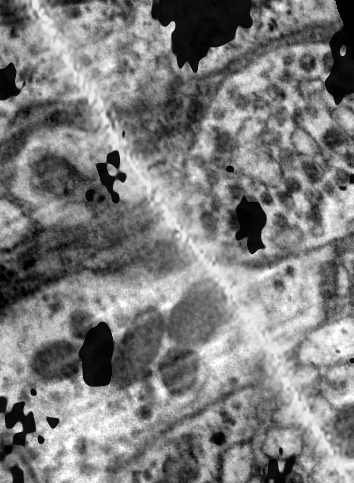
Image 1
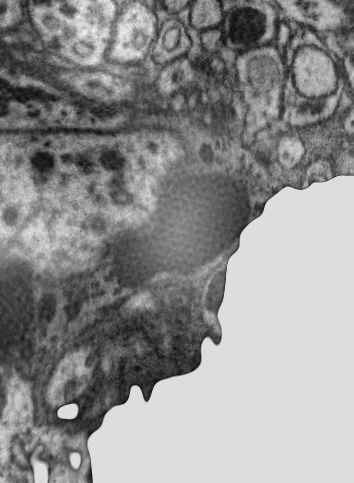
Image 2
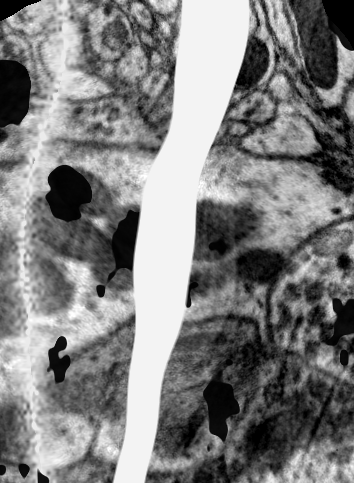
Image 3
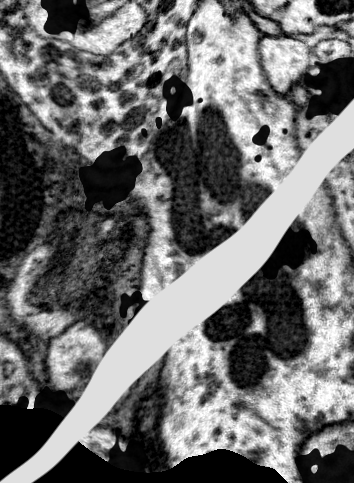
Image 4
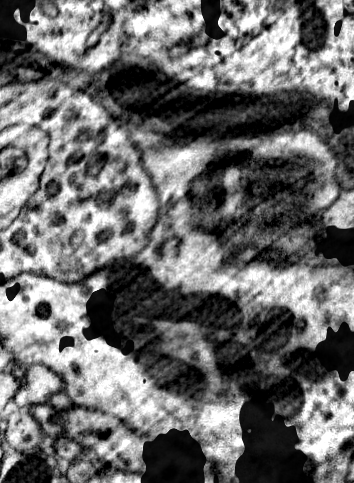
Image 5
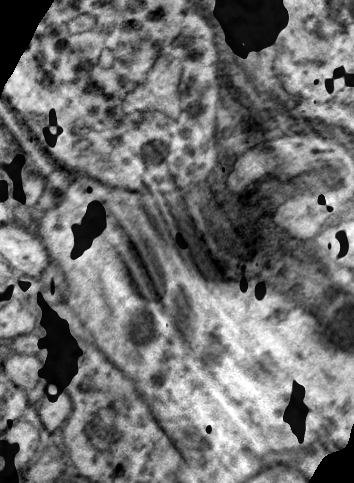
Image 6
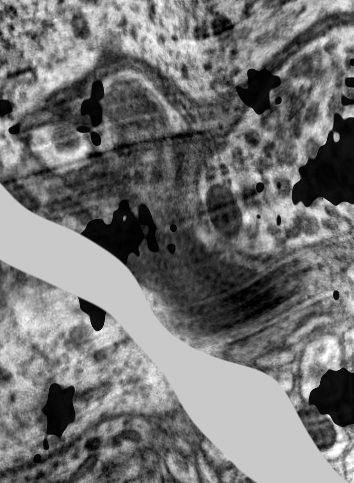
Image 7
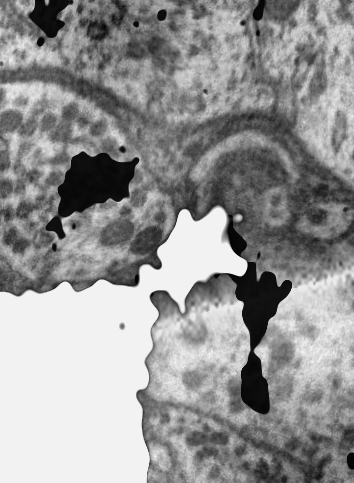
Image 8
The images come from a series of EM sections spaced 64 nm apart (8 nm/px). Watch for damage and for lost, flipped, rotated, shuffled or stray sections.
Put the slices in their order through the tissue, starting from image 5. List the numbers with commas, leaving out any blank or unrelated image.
5, 4, 3, 1, 6, 8, 7, 2

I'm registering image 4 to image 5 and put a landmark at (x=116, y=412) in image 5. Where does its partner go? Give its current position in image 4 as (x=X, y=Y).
(x=294, y=145)

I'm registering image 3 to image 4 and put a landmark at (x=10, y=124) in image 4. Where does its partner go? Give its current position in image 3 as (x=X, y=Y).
(x=348, y=411)

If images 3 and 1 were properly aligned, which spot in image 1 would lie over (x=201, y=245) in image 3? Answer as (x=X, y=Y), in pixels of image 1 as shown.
(x=197, y=299)

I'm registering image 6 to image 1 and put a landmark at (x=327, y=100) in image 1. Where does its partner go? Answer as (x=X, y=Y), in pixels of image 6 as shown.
(x=95, y=14)

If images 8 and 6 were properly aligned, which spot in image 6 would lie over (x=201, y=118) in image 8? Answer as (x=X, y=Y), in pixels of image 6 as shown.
(x=287, y=112)

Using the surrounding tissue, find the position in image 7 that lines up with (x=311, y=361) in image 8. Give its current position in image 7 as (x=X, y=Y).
(x=24, y=374)

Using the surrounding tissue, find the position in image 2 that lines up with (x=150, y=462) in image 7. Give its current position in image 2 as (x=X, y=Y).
(x=144, y=80)

